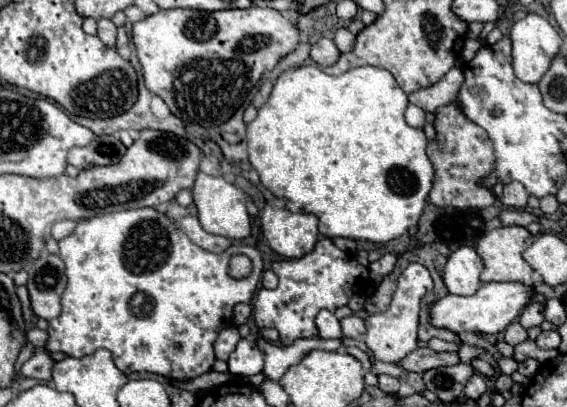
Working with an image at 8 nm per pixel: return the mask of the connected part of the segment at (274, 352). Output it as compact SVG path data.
M258 336L256 340L258 348L264 352L264 374L268 380L278 382L284 372L298 364L302 360L304 354L308 354L310 350L338 350L342 346L342 340L320 340L320 338L304 338L304 340L296 340L292 346L274 346L272 342L264 340L262 336Z

